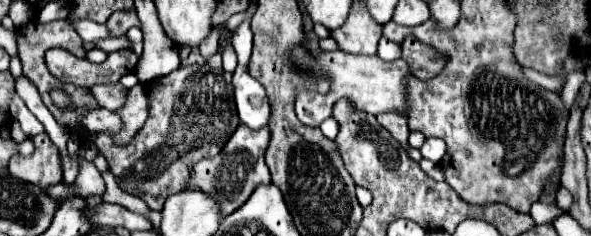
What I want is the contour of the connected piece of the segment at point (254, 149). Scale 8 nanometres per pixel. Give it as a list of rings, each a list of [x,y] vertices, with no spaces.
[[[240,125],[224,145],[222,153],[210,159],[202,159],[194,165],[190,189],[202,189],[204,193],[210,193],[222,205],[224,217],[234,213],[248,201],[248,197],[254,193],[258,185],[270,183],[270,171],[268,171],[268,165],[264,163],[264,153],[268,143],[270,143],[268,126],[254,131],[254,129],[248,129],[246,125]]]

